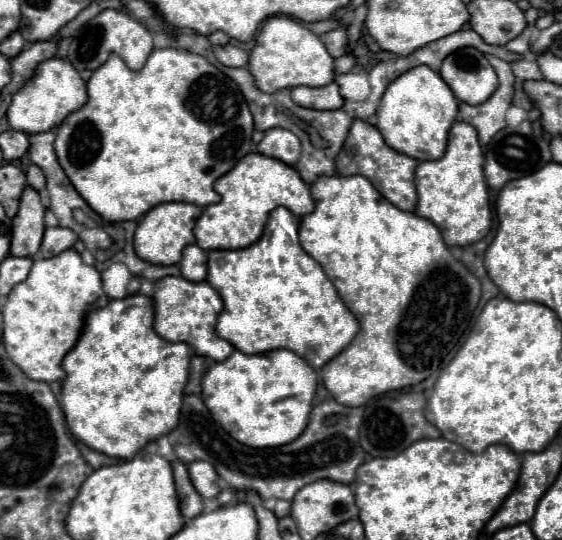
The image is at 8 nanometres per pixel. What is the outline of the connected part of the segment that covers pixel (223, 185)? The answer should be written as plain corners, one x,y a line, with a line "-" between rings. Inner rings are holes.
259,152
247,154
233,170
221,176
215,182
215,192
221,196
221,200
203,208
203,214
193,230
197,246
203,250
241,250
255,244
261,238
269,212
277,206
285,206
295,216
311,214
315,208
311,192
297,170

